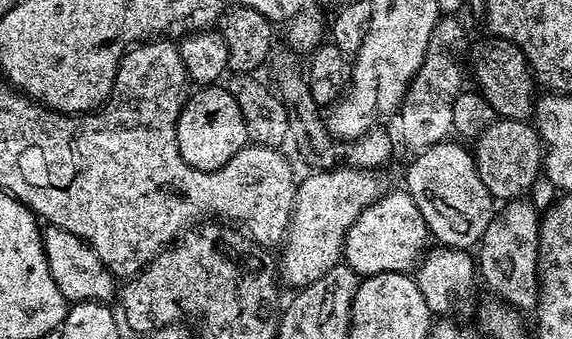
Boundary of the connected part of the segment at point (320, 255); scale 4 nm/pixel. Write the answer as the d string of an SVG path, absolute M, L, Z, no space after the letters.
M347 165L339 169L316 169L296 184L296 208L288 233L280 251L281 284L289 283L292 289L308 287L318 277L330 273L344 253L344 238L354 221L382 194L379 174L375 170L360 170Z

